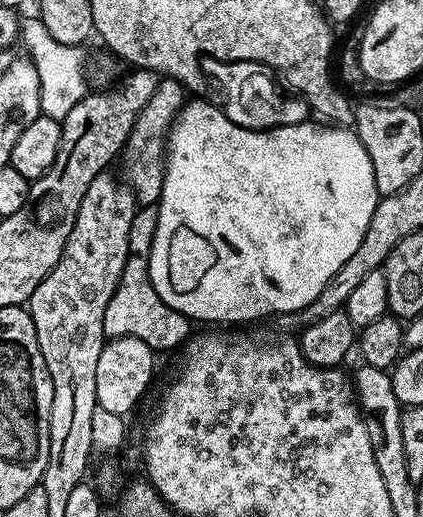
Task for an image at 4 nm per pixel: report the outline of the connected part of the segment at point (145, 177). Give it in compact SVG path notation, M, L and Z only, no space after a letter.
M160 77L157 92L149 96L149 104L145 104L137 120L133 120L133 132L129 132L129 140L123 145L121 178L134 190L135 201L139 206L154 206L161 196L167 167L167 136L171 133L171 125L175 123L176 116L184 108L183 94L185 88L176 78Z

